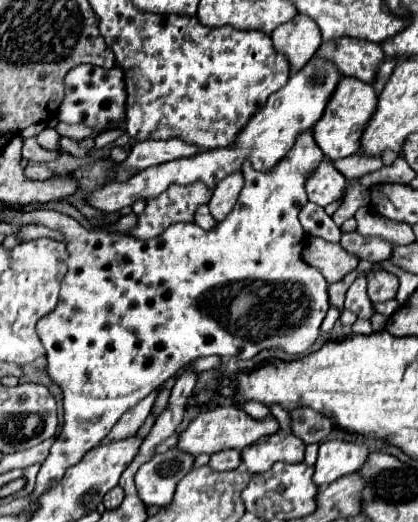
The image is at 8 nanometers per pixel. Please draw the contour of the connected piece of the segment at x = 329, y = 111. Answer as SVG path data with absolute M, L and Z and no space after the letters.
M341 76L331 100L327 102L327 108L325 108L321 120L317 120L311 130L321 152L331 160L339 160L339 158L357 154L359 152L359 138L361 138L371 114L375 112L375 104L377 104L377 94L371 84L361 82L357 78Z

